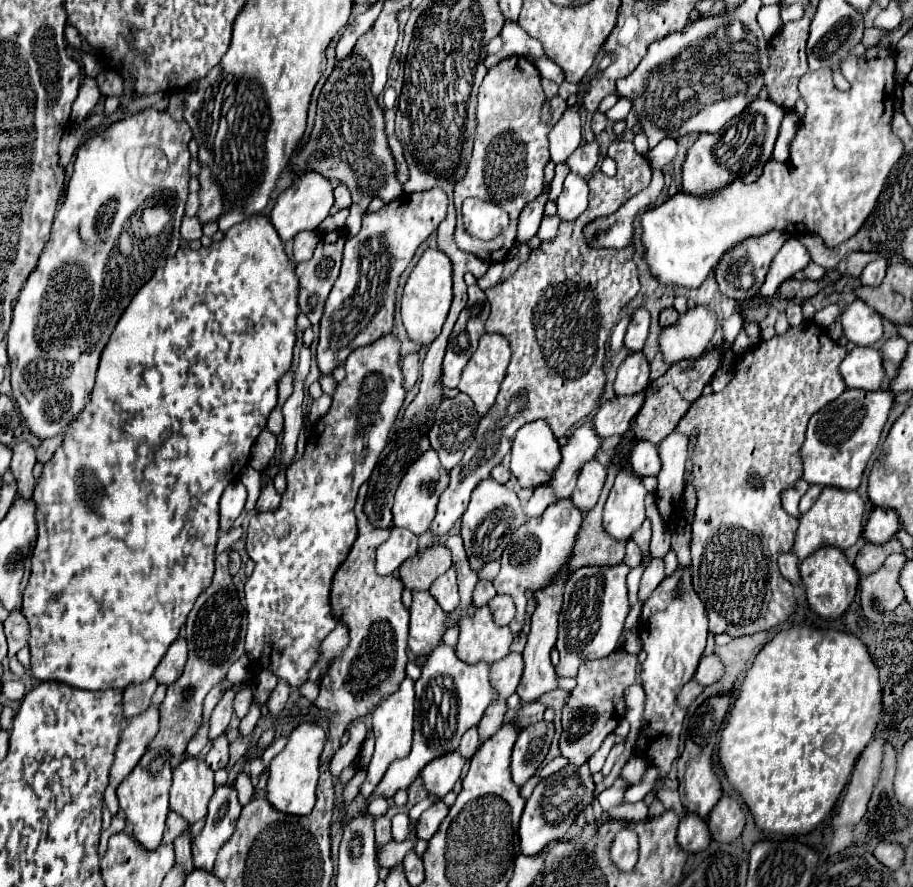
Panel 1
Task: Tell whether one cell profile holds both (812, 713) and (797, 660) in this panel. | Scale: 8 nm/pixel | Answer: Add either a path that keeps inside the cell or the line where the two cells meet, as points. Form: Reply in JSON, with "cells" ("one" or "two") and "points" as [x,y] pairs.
{"cells":"one","points":[[797,684]]}

